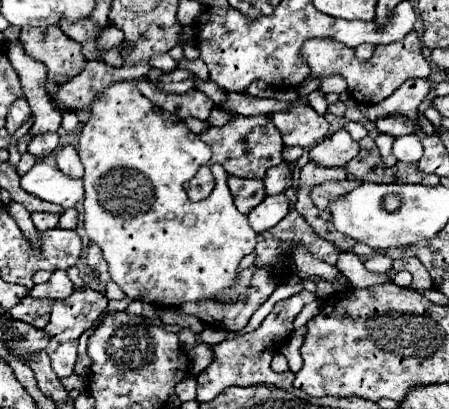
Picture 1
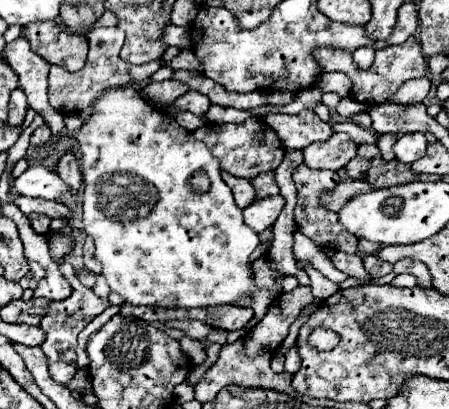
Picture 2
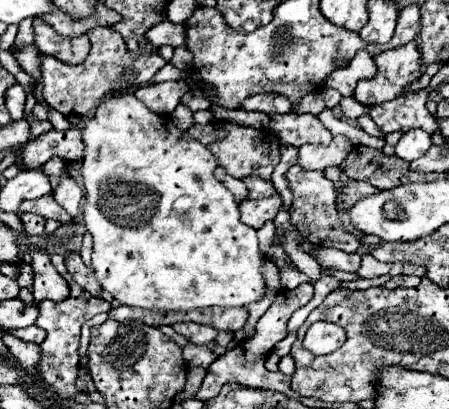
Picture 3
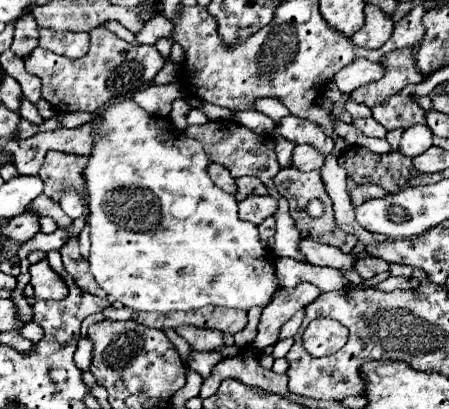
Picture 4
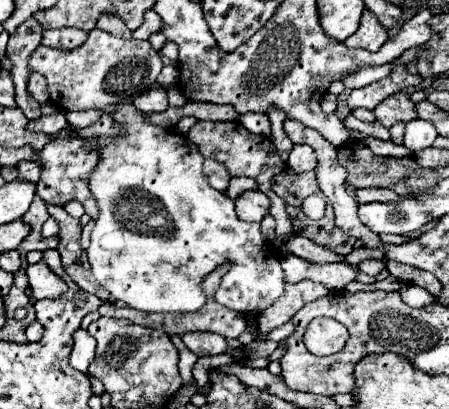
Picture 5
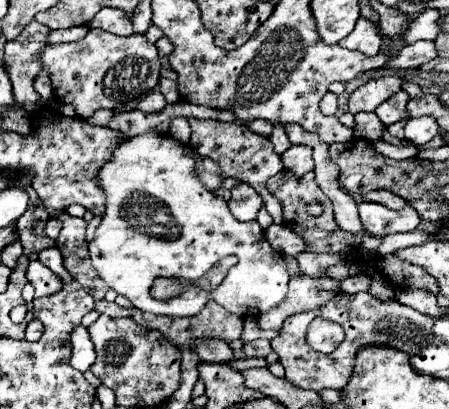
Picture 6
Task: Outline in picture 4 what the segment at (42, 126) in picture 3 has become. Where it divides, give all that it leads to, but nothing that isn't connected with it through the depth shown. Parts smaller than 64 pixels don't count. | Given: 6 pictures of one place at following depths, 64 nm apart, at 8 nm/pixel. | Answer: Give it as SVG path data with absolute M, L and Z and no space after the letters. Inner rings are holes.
M20 98L20 102L22 102L22 106L20 106L20 116L22 118L26 118L26 120L30 120L32 124L40 124L42 122L42 116L38 114L38 108L36 108L36 104L32 104L28 98Z

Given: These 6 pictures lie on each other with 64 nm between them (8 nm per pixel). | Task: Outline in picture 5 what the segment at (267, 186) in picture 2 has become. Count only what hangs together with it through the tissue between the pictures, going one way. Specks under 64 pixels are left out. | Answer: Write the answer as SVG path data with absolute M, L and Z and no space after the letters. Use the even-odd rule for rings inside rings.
M232 178L228 190L224 192L224 196L228 196L228 198L234 200L240 192L244 192L244 190L254 190L254 188L256 188L256 182L254 182L252 178Z

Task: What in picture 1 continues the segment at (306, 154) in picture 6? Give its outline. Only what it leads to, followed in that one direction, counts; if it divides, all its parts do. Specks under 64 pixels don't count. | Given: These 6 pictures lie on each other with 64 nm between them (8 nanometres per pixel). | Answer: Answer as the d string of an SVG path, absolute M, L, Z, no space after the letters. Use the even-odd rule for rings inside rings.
M338 130L320 144L312 146L308 156L318 166L340 168L358 156L358 142L354 142L346 130Z

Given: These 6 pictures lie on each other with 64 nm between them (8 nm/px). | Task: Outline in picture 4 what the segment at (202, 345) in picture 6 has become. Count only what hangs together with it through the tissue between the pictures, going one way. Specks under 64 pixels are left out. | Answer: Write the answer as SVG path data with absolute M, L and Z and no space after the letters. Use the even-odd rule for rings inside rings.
M182 326L182 328L176 328L176 332L196 352L214 352L214 350L220 350L224 346L222 332L218 332L218 330L204 330L204 328L194 328L194 326Z

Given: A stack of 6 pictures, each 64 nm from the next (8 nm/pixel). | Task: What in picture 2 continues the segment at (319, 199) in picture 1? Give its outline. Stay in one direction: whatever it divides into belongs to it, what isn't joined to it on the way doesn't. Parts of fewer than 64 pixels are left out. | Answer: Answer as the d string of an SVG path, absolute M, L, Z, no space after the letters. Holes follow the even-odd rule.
M342 180L330 194L322 196L322 204L326 208L332 208L334 212L338 212L348 200L352 200L352 196L358 196L358 194L364 194L364 192L370 192L370 190L372 190L372 186L368 182Z

